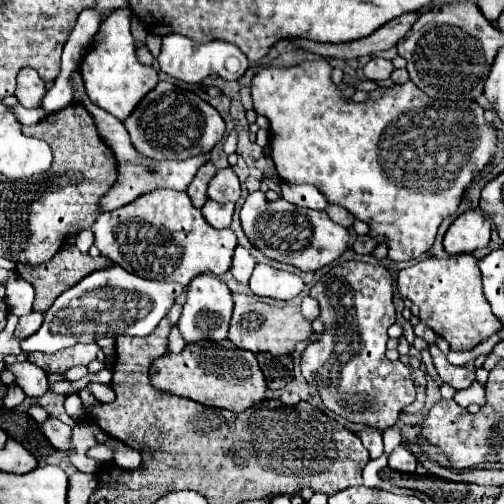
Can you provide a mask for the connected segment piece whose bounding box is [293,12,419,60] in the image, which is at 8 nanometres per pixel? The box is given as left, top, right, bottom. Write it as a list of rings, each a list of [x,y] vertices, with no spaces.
[[[419,12],[415,14],[403,14],[401,18],[395,18],[375,30],[375,34],[369,34],[365,38],[353,40],[353,42],[343,42],[343,44],[323,44],[323,42],[313,42],[313,40],[293,40],[293,44],[315,52],[319,56],[329,56],[329,58],[341,58],[341,60],[351,60],[359,56],[369,56],[381,50],[393,48],[417,22]]]

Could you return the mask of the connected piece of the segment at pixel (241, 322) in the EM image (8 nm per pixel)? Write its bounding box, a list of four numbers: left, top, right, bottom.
[227,294,313,356]

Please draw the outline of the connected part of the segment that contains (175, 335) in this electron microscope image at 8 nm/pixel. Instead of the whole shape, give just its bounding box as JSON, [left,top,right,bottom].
[169,326,185,352]

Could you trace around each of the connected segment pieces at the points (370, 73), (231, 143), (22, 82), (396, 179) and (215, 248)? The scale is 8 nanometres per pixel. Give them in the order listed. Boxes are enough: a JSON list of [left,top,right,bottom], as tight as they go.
[[363,58,393,82],[223,120,239,155],[15,68,45,108],[251,60,497,260],[91,190,237,286]]

